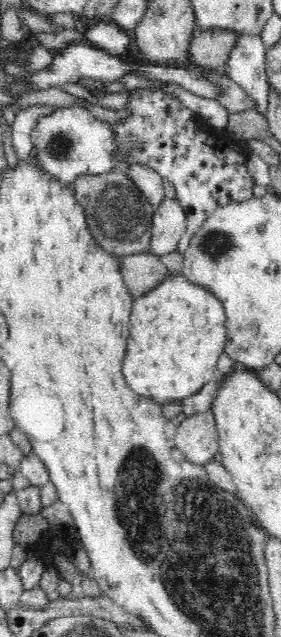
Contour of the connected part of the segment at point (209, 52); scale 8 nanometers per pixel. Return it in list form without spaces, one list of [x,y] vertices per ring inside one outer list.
[[[228,27],[197,28],[189,46],[194,59],[202,65],[225,69],[231,52],[238,45],[241,33]]]

